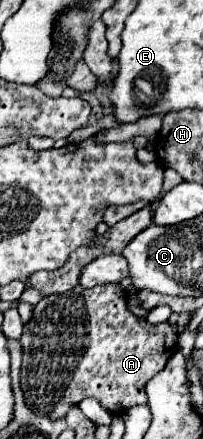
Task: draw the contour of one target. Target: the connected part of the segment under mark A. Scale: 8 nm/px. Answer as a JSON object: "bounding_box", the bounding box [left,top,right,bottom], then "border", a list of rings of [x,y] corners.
{"bounding_box":[20,283,178,419],"border":[[[108,283],[92,289],[74,287],[62,295],[50,295],[42,299],[34,309],[30,321],[22,333],[22,371],[20,383],[24,401],[32,411],[50,419],[66,417],[66,411],[86,397],[98,399],[98,403],[112,415],[122,415],[134,405],[146,403],[146,383],[166,365],[166,361],[178,349],[176,337],[168,323],[150,325],[144,319],[134,317],[126,309],[126,295],[118,283]]]}

